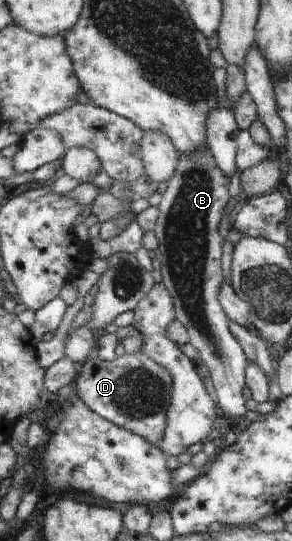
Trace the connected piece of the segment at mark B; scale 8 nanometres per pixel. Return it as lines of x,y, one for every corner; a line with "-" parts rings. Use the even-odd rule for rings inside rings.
209,145
178,155
178,168
158,205
160,214
154,229
163,255
160,271
162,283
172,294
177,320
184,326
202,361
210,372
212,389
218,396
225,418
241,423
247,421
245,386
248,357
229,327
229,317
219,301
223,287
221,249
224,240
219,235
223,211
231,200
227,173
215,161

